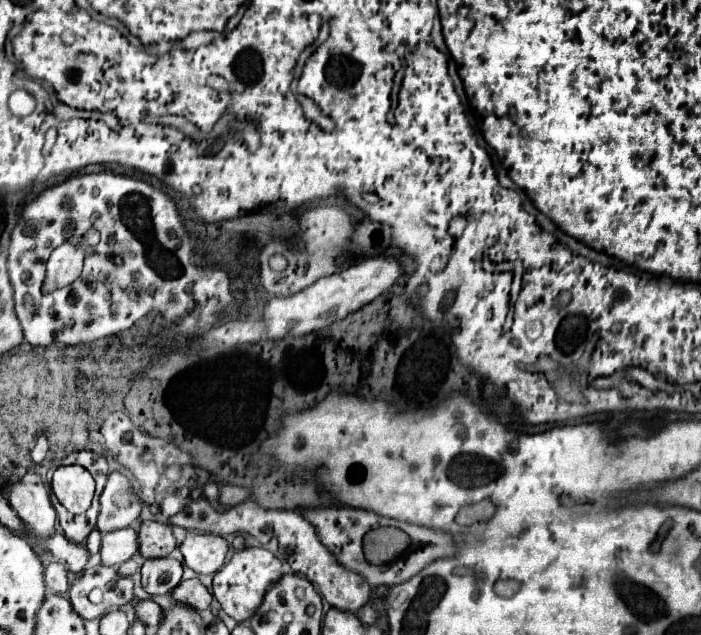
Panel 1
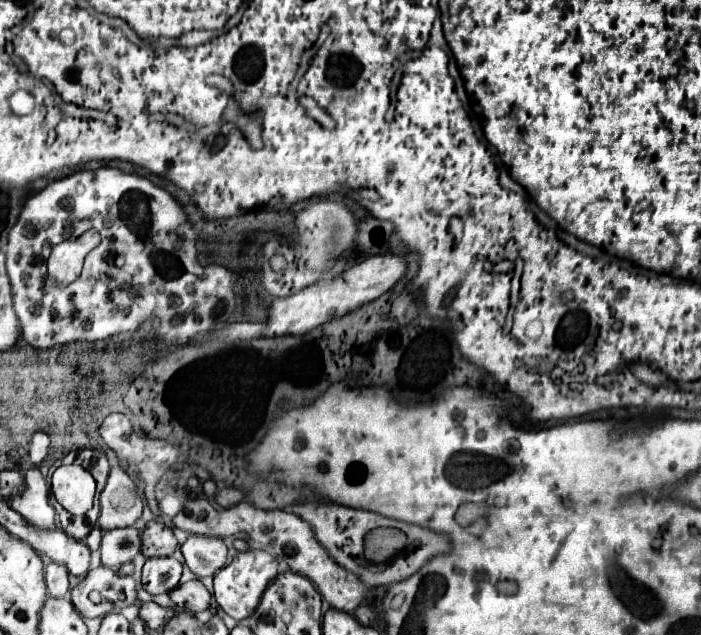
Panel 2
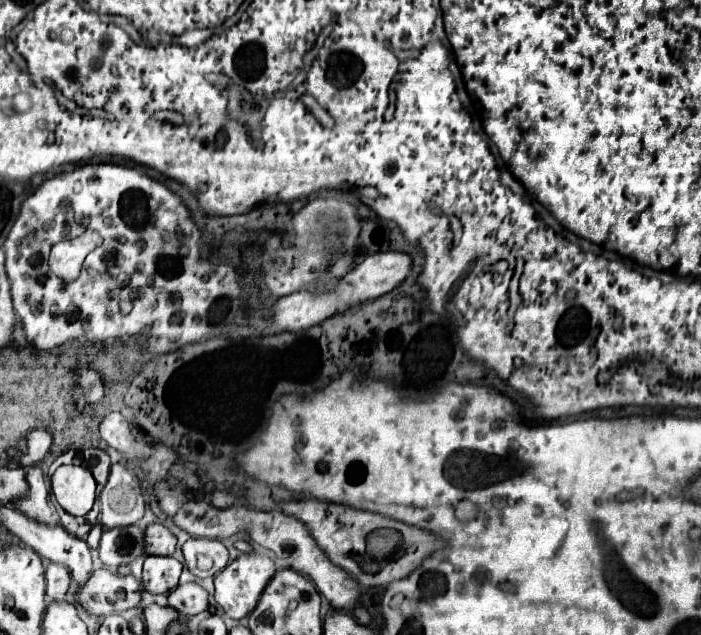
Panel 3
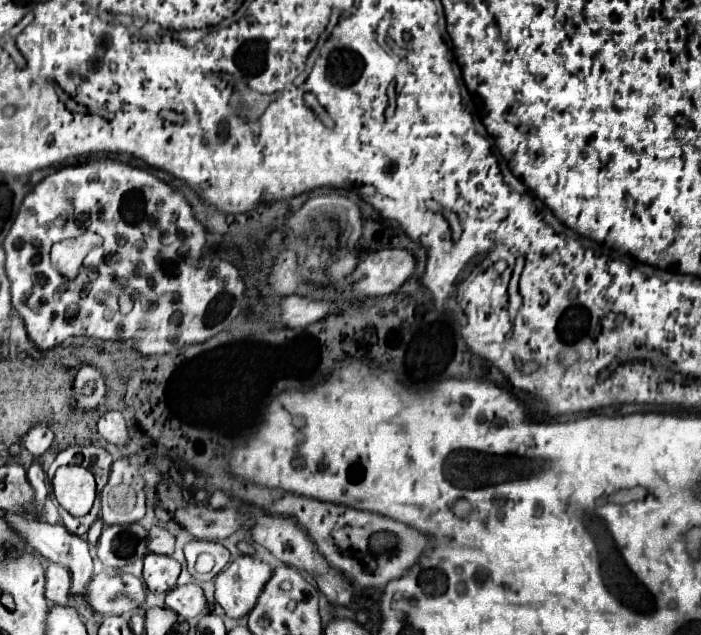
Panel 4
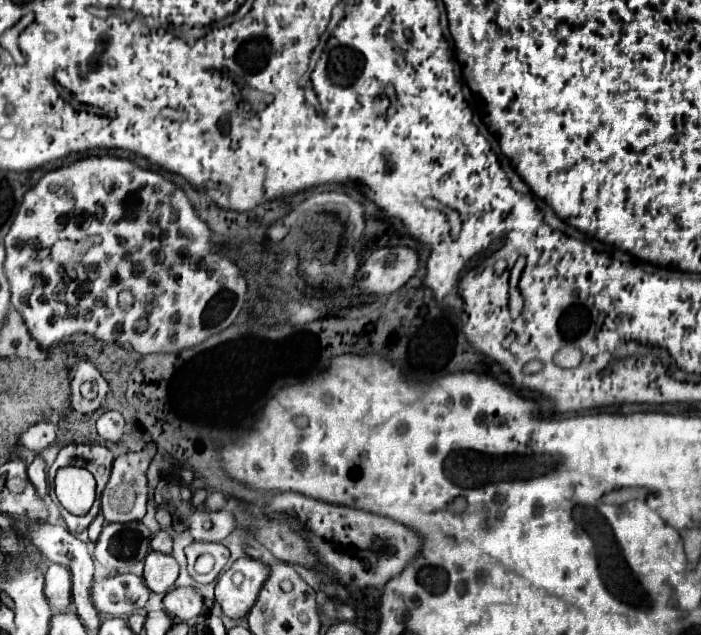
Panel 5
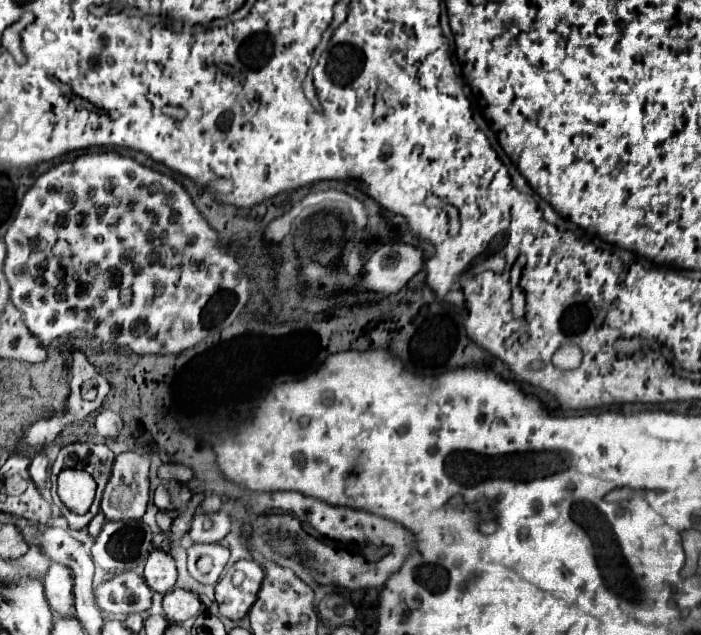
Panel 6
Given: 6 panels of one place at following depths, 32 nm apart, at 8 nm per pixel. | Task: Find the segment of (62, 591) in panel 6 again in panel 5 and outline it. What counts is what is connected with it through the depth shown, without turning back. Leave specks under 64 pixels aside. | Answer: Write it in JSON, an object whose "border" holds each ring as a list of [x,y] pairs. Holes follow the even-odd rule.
{"border":[[[50,564],[44,574],[44,594],[54,612],[70,612],[72,608],[72,576],[68,568]]]}

